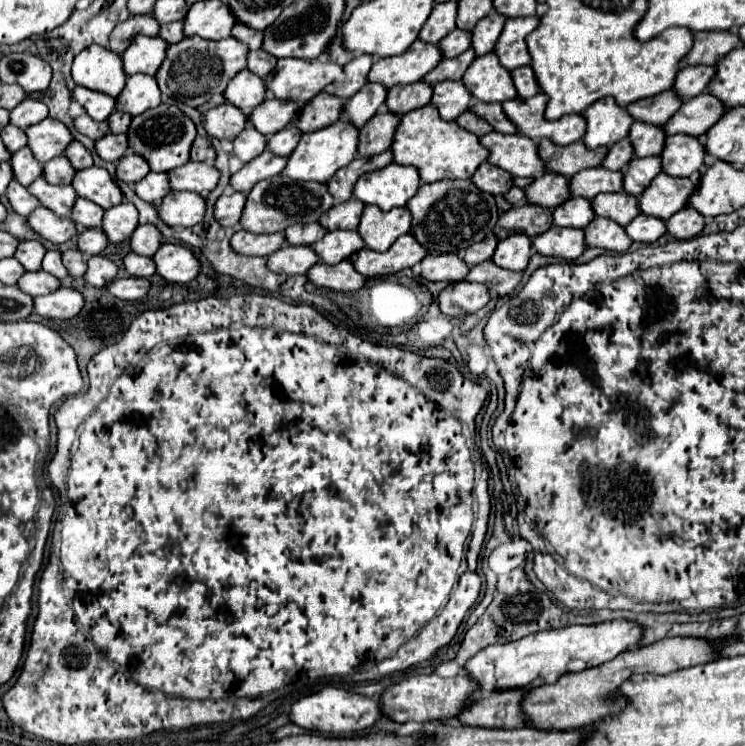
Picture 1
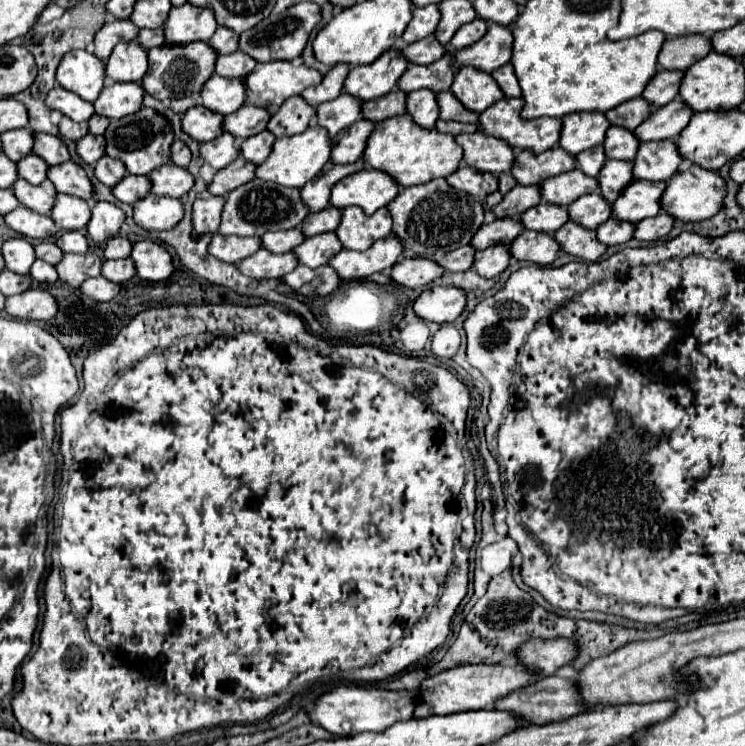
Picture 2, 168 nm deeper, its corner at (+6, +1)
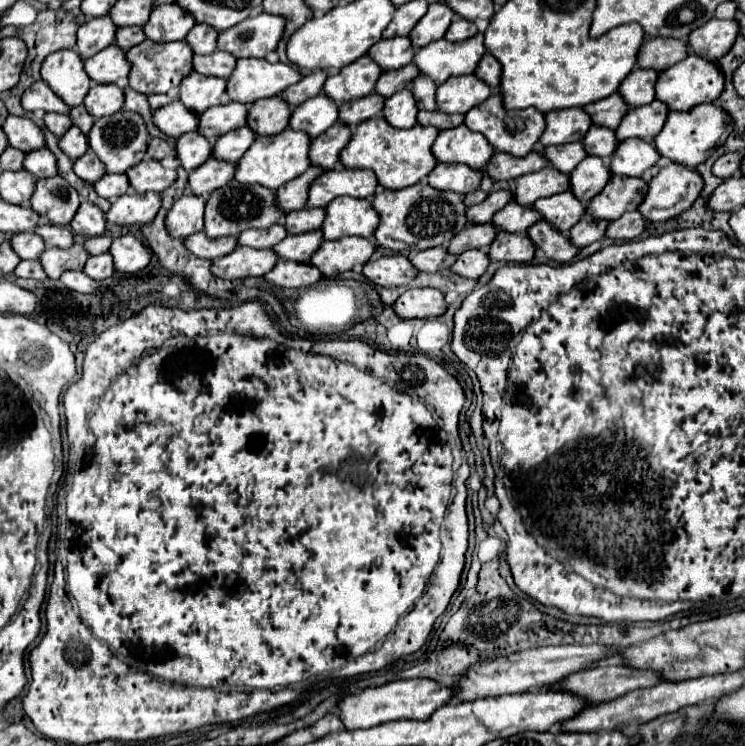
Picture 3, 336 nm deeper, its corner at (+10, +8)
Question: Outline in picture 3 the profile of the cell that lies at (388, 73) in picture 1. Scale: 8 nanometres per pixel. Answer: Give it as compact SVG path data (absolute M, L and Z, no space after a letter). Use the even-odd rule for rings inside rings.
M363 55L361 59L357 59L357 63L345 67L345 71L329 75L323 85L323 93L335 103L361 99L373 93L377 77L381 73L381 67L377 67L377 63L369 59L369 55Z

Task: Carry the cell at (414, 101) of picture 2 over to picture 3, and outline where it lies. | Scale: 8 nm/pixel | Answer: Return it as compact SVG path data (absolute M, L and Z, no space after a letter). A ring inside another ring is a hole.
M403 89L389 97L383 105L381 115L397 129L409 129L417 123L417 105L413 103L413 95L409 89Z

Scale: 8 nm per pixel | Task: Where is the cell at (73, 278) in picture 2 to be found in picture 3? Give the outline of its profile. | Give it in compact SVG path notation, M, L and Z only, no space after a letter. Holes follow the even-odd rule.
M73 245L69 249L45 249L39 255L39 261L49 279L59 279L67 269L81 269L85 265L85 249L81 245Z

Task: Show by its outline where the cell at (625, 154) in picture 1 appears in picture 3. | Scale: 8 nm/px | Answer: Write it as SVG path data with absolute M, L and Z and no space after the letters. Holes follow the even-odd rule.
M565 143L561 147L543 147L539 153L547 159L547 163L553 169L565 175L569 175L569 171L573 171L573 167L577 167L577 163L581 163L581 159L587 157L581 143Z

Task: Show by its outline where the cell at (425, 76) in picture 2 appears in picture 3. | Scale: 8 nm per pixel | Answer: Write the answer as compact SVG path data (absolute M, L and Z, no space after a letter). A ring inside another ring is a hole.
M413 63L401 67L401 69L397 69L397 71L387 71L387 73L383 73L383 75L377 79L377 83L375 83L375 93L387 99L387 97L395 95L397 91L409 87L409 83L411 83L417 75L419 75L419 71L417 71L417 67L415 67Z

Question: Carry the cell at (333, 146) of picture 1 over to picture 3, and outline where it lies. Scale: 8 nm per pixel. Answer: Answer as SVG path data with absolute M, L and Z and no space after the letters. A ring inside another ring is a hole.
M287 127L279 135L255 137L249 151L245 151L245 155L235 163L233 179L243 185L259 183L259 185L275 191L277 187L281 187L281 183L287 183L289 179L295 179L297 175L301 175L309 169L309 155L307 155L309 143L311 143L309 135L301 135L301 131L293 131L291 127Z

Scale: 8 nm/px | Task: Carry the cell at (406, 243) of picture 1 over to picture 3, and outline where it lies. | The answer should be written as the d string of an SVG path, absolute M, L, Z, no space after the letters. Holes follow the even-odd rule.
M345 237L337 241L323 241L319 249L311 257L311 265L315 265L323 277L335 277L343 271L361 271L361 267L373 255L375 245L369 239L361 237Z

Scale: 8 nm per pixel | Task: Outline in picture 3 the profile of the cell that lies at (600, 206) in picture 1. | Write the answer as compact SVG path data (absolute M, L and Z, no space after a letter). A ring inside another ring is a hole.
M571 191L537 199L531 207L541 215L543 221L547 221L553 229L557 229L563 235L585 213L585 205L581 205Z

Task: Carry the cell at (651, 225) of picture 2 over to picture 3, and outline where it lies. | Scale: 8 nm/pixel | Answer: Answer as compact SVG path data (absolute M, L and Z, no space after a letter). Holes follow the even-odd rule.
M631 211L631 213L625 213L619 219L611 221L605 231L605 237L613 239L613 241L631 241L631 239L639 237L643 233L643 229L645 229L645 219L641 217L641 213Z

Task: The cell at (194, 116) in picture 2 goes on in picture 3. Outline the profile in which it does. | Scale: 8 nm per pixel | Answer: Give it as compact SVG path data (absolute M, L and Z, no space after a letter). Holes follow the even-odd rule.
M173 101L153 111L153 125L167 137L177 139L183 133L197 129L197 117L193 115L193 111L185 111L181 103Z

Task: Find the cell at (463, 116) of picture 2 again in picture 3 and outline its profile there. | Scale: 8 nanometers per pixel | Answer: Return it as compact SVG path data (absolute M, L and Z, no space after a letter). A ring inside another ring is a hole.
M425 77L413 79L411 93L413 93L419 109L427 109L427 111L437 109L437 105L435 105L435 89L437 89L437 85L431 79L425 79Z

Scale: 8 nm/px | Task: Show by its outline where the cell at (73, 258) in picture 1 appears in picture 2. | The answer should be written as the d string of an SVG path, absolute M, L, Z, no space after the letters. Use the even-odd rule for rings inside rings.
M39 242L39 244L35 244L35 254L37 254L37 258L43 258L45 262L49 262L53 266L59 264L61 258L63 258L63 252L55 242Z

